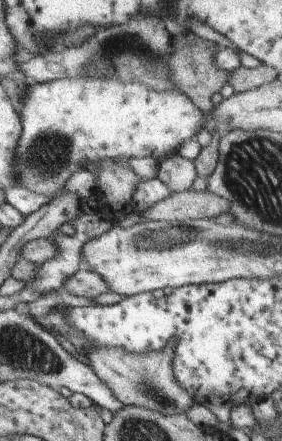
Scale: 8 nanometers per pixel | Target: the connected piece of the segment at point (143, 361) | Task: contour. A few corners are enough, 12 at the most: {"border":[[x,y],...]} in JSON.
{"border":[[83,349],[119,399],[162,414],[194,404],[170,354]]}

